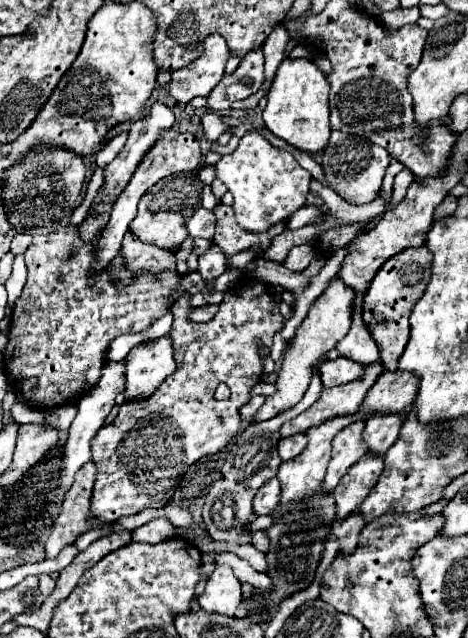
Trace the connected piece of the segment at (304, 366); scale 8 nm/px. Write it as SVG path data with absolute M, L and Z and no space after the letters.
M338 275L328 283L324 293L310 305L310 311L308 311L306 319L296 329L296 335L294 335L294 339L290 341L290 345L284 353L282 367L280 367L280 377L276 381L276 395L266 397L266 403L262 405L262 409L258 411L254 421L266 421L266 419L278 415L284 409L294 407L302 399L306 387L310 385L310 377L314 373L314 363L322 355L326 355L330 349L334 349L334 345L348 333L352 313L354 313L354 299L356 299L356 291L352 287L346 287L338 279Z

